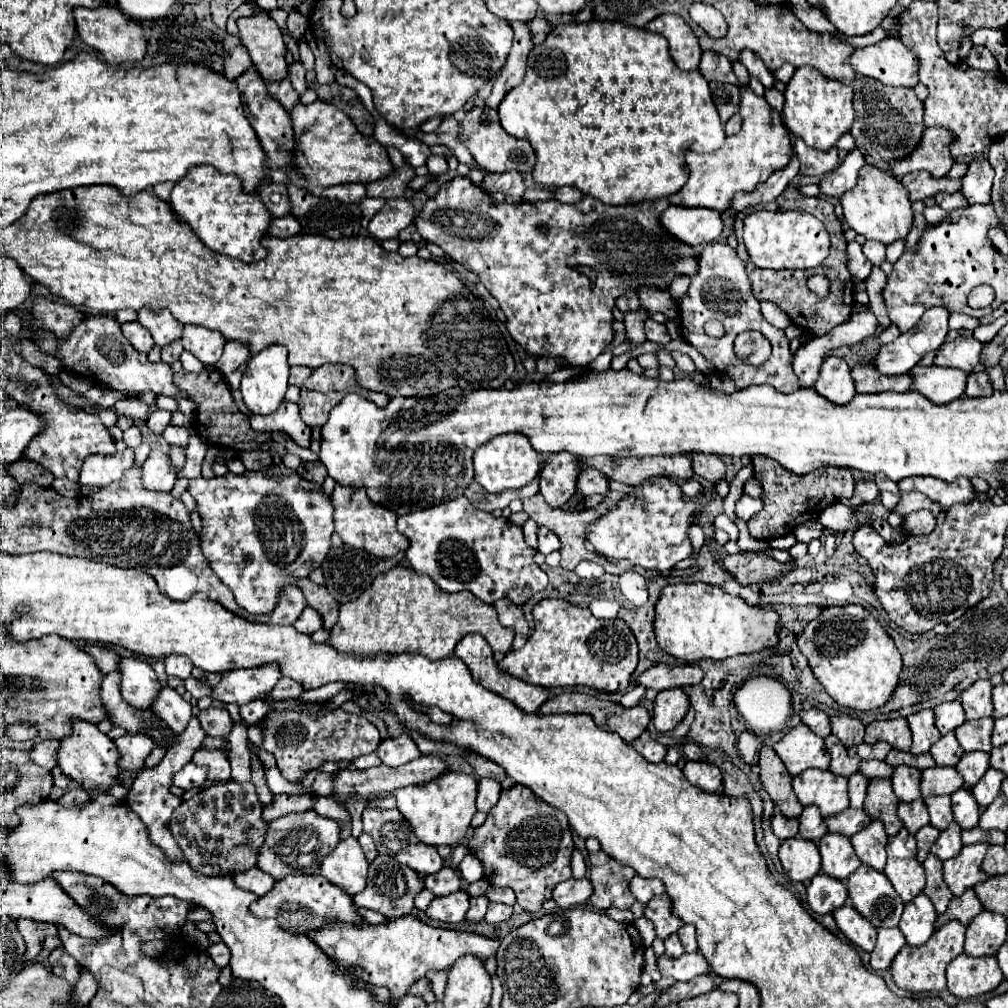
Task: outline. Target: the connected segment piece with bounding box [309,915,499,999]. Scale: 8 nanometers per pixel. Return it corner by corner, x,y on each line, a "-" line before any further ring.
415,915
387,919
381,925
363,921
363,925
343,925
343,921
323,921
315,933
309,933
315,945
337,965
343,967
361,967
361,977
371,985
389,987
395,999
403,997
411,986
411,980
425,977
429,971
449,969
461,955
477,955
487,959
495,955
499,941
489,939
477,933
465,933
455,929
431,927
419,921

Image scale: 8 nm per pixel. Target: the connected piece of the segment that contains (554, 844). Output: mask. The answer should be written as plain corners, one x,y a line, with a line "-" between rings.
523,785
503,789
495,809
487,813
485,823
473,829
469,837
469,851
483,863
485,879
493,887
513,889
517,903
525,911
539,911
551,899
555,885
571,877
569,863
573,849
567,817
537,799

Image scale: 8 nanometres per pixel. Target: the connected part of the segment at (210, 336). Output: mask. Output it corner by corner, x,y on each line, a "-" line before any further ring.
185,325
181,343
185,351
193,353
203,365
215,365
223,355
225,339
221,337
219,331
211,331
207,327
197,325

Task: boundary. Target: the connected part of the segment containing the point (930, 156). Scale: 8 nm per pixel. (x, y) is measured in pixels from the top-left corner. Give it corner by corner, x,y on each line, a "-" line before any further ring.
925,129
919,145
909,157
891,161
891,171
895,177
903,177
913,171
927,171
931,177
945,177
955,163
949,153
951,133
945,129

